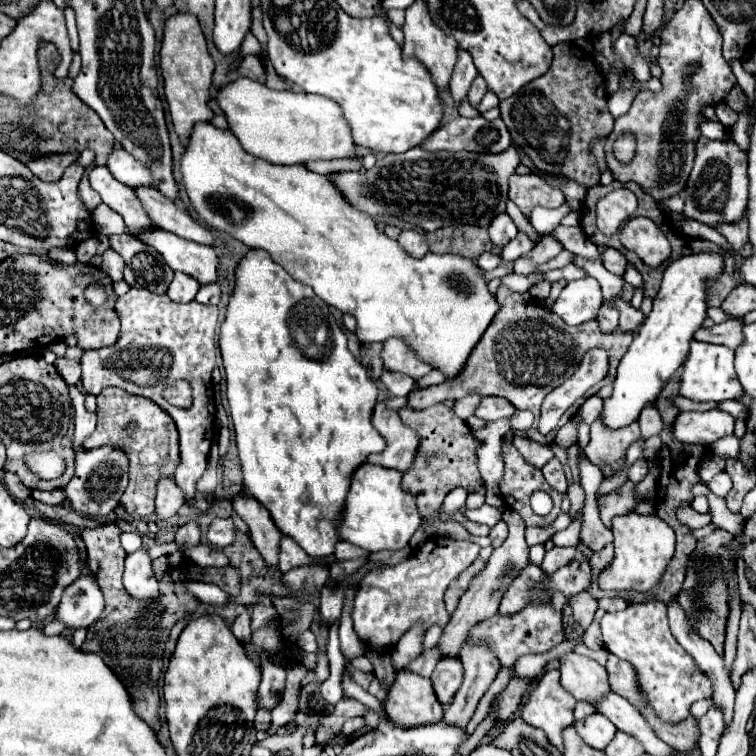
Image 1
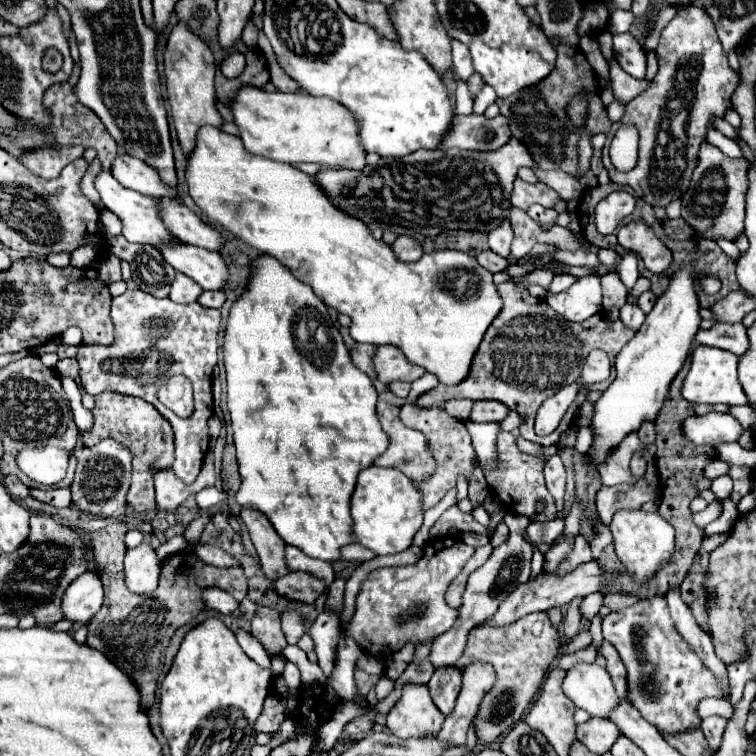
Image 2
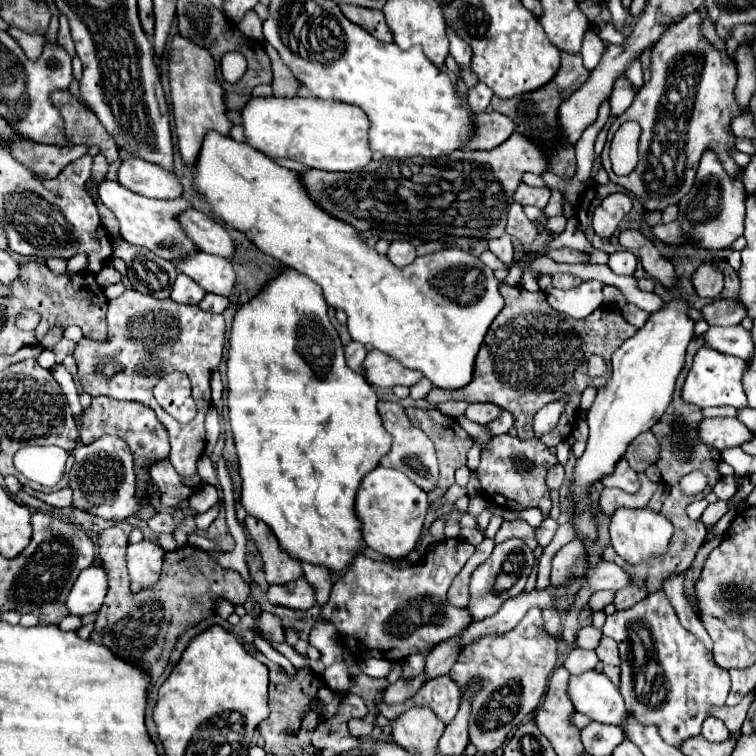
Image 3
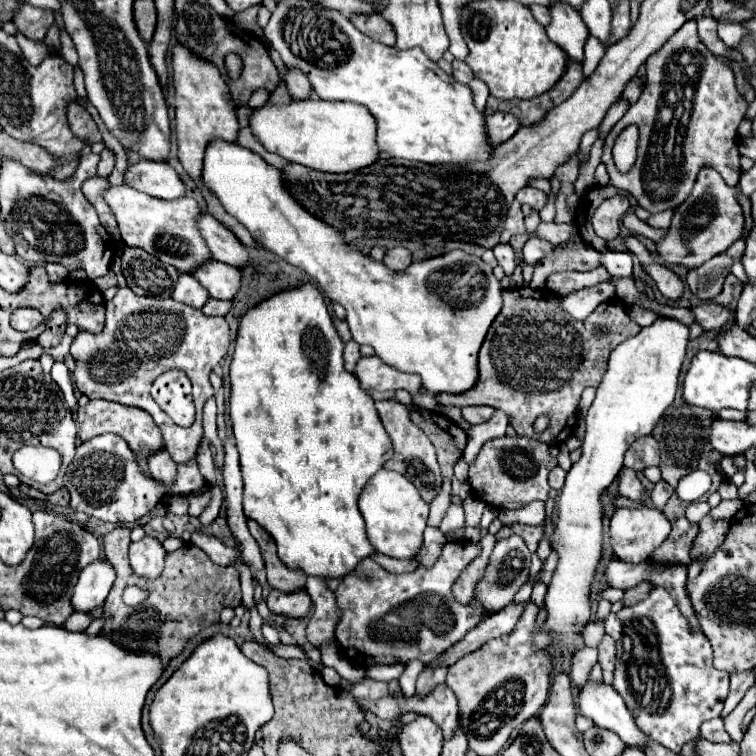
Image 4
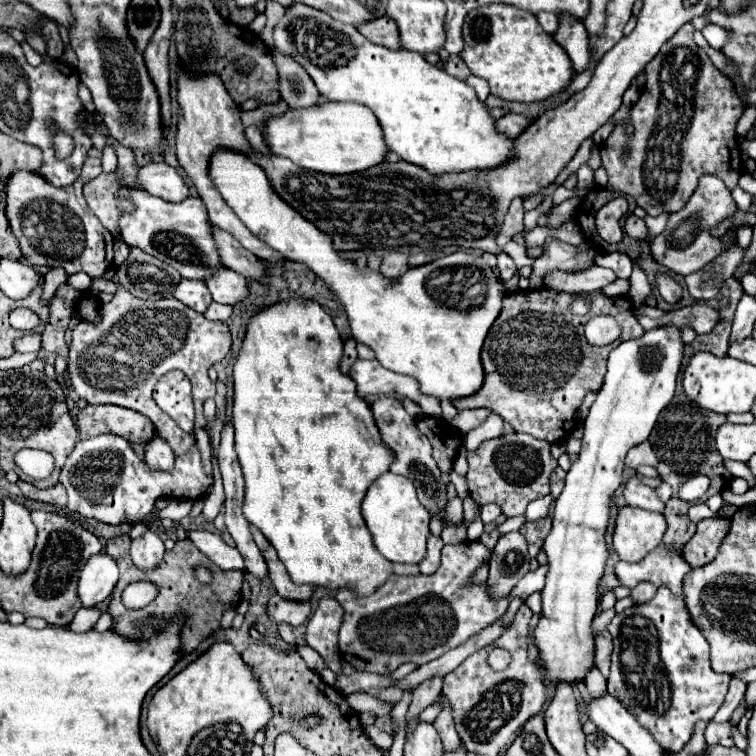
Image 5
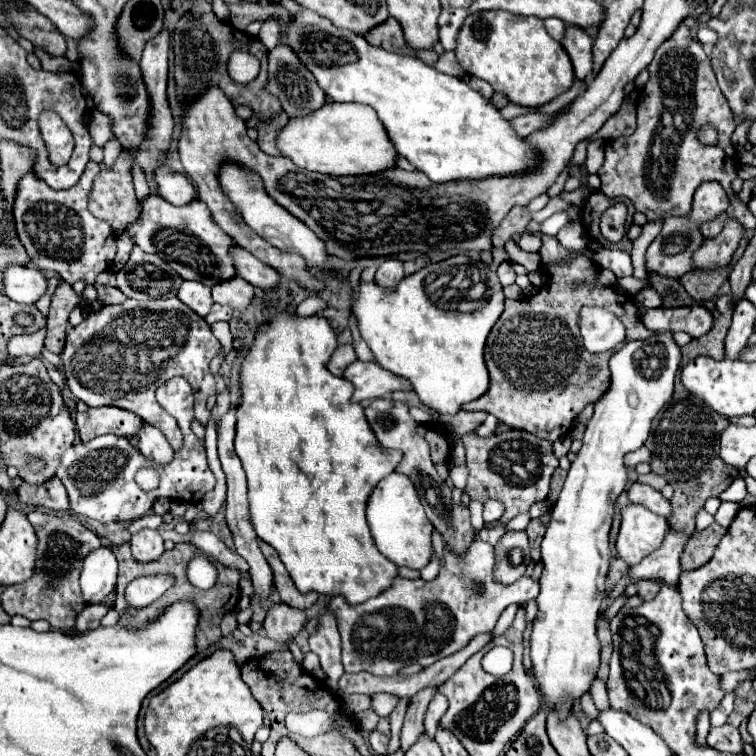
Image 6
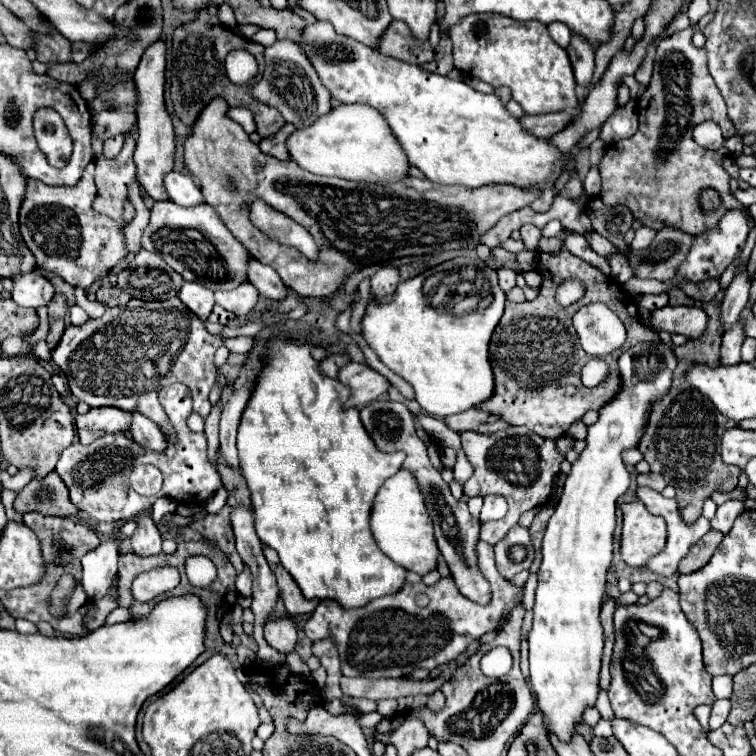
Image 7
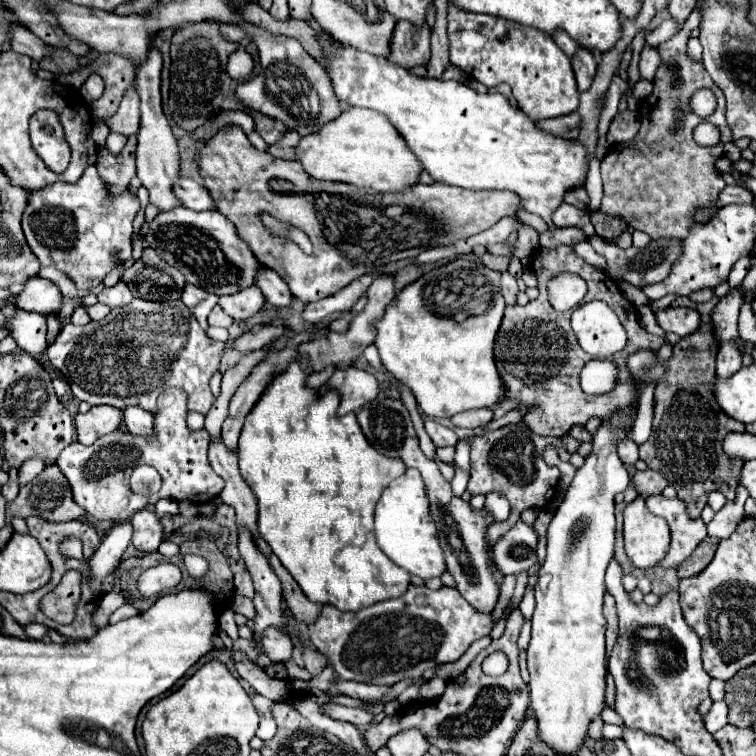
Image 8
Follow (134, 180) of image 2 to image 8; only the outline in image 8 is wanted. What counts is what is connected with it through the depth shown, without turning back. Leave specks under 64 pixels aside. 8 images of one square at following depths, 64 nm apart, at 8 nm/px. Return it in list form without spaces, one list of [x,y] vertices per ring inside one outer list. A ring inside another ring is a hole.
[[[180,178],[176,184],[176,196],[182,200],[184,206],[190,210],[202,212],[202,210],[212,210],[216,208],[208,188],[202,184],[202,180],[190,180],[190,178]]]

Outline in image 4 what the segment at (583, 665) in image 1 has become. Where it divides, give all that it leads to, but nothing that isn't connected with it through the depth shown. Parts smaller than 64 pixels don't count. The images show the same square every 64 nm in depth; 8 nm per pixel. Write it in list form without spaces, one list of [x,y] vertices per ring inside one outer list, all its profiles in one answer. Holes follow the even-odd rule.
[[[590,684],[578,692],[578,710],[596,726],[614,732],[626,746],[644,750],[648,736],[636,726],[622,696],[610,684]]]

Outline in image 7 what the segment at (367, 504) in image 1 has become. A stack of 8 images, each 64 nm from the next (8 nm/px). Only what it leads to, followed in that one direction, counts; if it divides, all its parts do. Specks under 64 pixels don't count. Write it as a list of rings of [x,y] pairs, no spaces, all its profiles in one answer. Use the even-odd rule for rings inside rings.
[[[400,470],[396,476],[392,476],[384,482],[384,486],[376,494],[376,500],[372,506],[370,526],[372,526],[372,534],[374,534],[378,548],[386,556],[390,556],[392,562],[396,562],[398,566],[412,570],[420,576],[438,568],[440,552],[436,546],[432,520],[426,512],[426,504],[424,504],[420,486],[412,472]]]

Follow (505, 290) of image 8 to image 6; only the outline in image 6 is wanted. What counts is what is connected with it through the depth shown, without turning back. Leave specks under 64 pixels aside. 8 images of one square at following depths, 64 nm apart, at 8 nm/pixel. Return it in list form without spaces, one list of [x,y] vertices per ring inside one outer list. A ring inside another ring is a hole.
[[[502,262],[502,264],[498,266],[496,274],[498,274],[498,278],[500,278],[500,284],[502,284],[504,288],[506,288],[506,286],[510,286],[510,284],[514,284],[514,280],[516,280],[516,272],[512,270],[510,262]]]

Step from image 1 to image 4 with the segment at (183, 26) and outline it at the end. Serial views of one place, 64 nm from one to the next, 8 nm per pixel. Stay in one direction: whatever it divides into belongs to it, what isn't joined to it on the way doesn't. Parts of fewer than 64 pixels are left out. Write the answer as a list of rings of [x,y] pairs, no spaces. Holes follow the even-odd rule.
[[[176,48],[172,50],[172,68],[174,68],[174,90],[175,90],[175,134],[178,138],[178,160],[188,172],[188,176],[194,180],[194,184],[200,188],[210,216],[214,216],[220,224],[230,228],[234,236],[244,244],[256,248],[256,240],[248,234],[244,226],[240,226],[238,220],[234,220],[220,204],[220,200],[206,188],[202,180],[202,162],[204,162],[204,150],[212,140],[224,140],[224,142],[236,142],[238,138],[238,118],[236,118],[236,104],[230,98],[230,90],[220,76],[218,68],[214,64],[204,64],[204,60],[196,60],[188,48]]]

